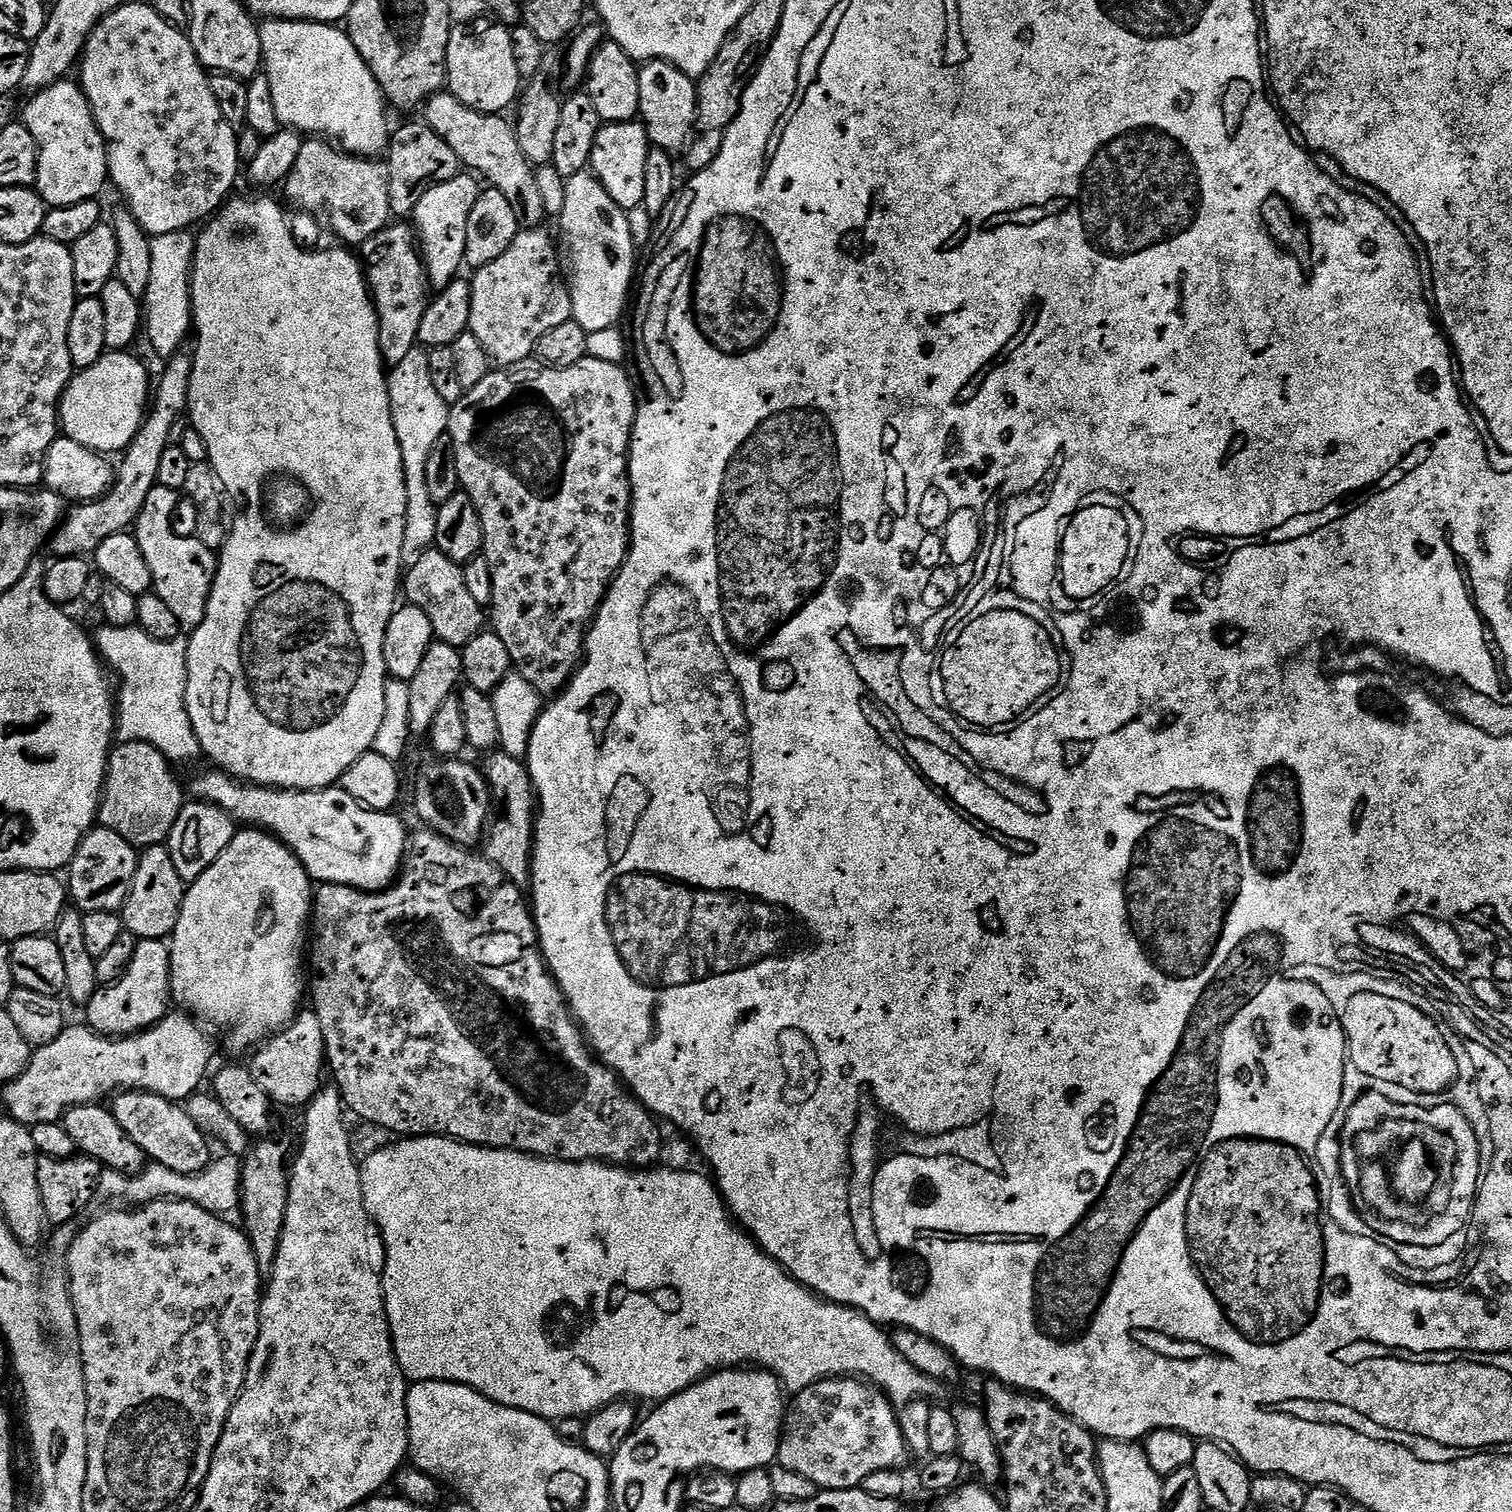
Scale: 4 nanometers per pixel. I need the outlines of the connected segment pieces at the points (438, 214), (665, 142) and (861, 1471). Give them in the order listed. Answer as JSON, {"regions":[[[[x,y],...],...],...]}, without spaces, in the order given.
{"regions":[[[[461,174],[450,178],[450,182],[442,182],[442,186],[434,186],[434,190],[422,194],[422,202],[418,202],[414,227],[433,289],[450,286],[461,275],[460,268],[465,267],[466,222],[470,222],[470,210],[474,210],[474,202],[478,202],[481,191],[481,181],[475,175]]],[[[650,60],[640,68],[639,119],[644,125],[651,147],[679,154],[691,144],[692,134],[696,130],[696,109],[700,107],[696,97],[697,87],[697,81],[693,77],[682,74],[682,70],[666,63],[665,60]]],[[[834,1376],[820,1380],[814,1386],[791,1397],[784,1431],[780,1437],[779,1467],[794,1470],[794,1474],[800,1474],[822,1490],[846,1490],[861,1487],[866,1478],[879,1472],[903,1469],[902,1466],[907,1460],[910,1460],[910,1453],[906,1438],[902,1436],[897,1409],[876,1385],[855,1376]]]]}

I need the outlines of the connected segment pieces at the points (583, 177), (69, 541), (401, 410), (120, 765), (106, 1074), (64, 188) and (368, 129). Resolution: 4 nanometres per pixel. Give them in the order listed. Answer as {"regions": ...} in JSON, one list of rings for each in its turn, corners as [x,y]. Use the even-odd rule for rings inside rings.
{"regions":[[[[587,171],[574,174],[567,180],[566,206],[562,206],[558,224],[560,267],[568,281],[572,319],[588,333],[617,327],[627,309],[638,272],[638,246],[630,238],[627,212],[614,202],[614,198],[610,198],[600,177]]],[[[181,350],[163,365],[164,373],[154,384],[154,399],[150,411],[145,415],[140,433],[134,438],[129,448],[124,449],[118,475],[107,496],[91,502],[81,503],[61,519],[57,529],[50,537],[52,556],[82,556],[87,557],[119,532],[129,531],[140,517],[142,506],[146,502],[146,494],[157,485],[158,466],[162,463],[162,454],[170,447],[170,430],[181,423],[188,410],[188,395],[190,394],[190,376],[192,374],[192,357],[187,351]]],[[[417,346],[406,354],[403,362],[387,373],[390,394],[390,414],[394,418],[394,434],[398,434],[398,446],[402,450],[402,466],[406,482],[406,530],[402,550],[405,561],[417,560],[420,555],[433,547],[438,534],[438,506],[430,498],[430,486],[426,486],[426,466],[434,446],[448,431],[450,406],[442,402],[430,379],[428,352]]],[[[139,740],[117,743],[108,754],[108,774],[100,797],[98,820],[103,827],[122,834],[138,850],[167,845],[168,835],[178,822],[178,814],[186,803],[186,788],[176,777],[173,761],[167,760],[154,746]]],[[[172,1010],[153,1028],[137,1032],[135,1036],[113,1038],[102,1036],[87,1026],[65,1027],[64,1032],[58,1034],[58,1038],[54,1038],[54,1042],[33,1051],[32,1061],[29,1062],[19,1078],[9,1080],[7,1084],[3,1085],[3,1111],[13,1120],[35,1126],[63,1121],[67,1109],[83,1104],[95,1104],[103,1101],[105,1099],[103,1096],[111,1097],[121,1090],[149,1092],[167,1100],[184,1102],[187,1096],[192,1096],[199,1090],[200,1083],[204,1079],[204,1083],[209,1079],[210,1069],[213,1067],[212,1044],[208,1041],[207,1034],[199,1026],[201,1027],[191,1015],[180,1010]]],[[[65,78],[31,95],[24,108],[22,123],[34,134],[40,147],[35,189],[49,208],[74,206],[74,202],[95,200],[104,183],[109,183],[110,145],[98,130],[90,102],[79,83]]],[[[264,20],[260,24],[260,37],[264,55],[262,72],[270,82],[274,110],[278,110],[278,118],[285,129],[312,138],[327,138],[353,156],[376,158],[387,149],[390,127],[384,91],[343,27],[302,20]]]]}

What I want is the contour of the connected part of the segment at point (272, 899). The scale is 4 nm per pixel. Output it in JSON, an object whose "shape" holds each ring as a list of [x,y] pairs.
{"shape":[[[251,826],[237,831],[236,837],[230,842],[230,846],[226,846],[226,850],[222,850],[222,854],[218,854],[218,862],[214,862],[214,866],[210,866],[210,870],[206,870],[206,874],[202,874],[202,878],[193,880],[187,885],[182,910],[178,914],[178,926],[170,937],[172,1000],[175,1003],[180,1003],[181,1005],[177,1005],[185,1013],[191,1014],[201,1021],[213,1020],[216,1024],[228,1024],[228,1037],[225,1038],[224,1044],[234,1055],[240,1056],[243,1052],[248,1051],[251,1053],[257,1046],[271,1040],[277,1032],[283,1032],[301,1011],[300,999],[303,996],[305,999],[306,996],[306,941],[310,936],[310,917],[313,903],[314,881],[302,866],[300,859],[288,849],[287,844],[283,844],[275,836]]]}

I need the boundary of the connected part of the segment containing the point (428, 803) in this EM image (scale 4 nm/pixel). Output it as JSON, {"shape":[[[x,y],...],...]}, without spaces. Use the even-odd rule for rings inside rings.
{"shape":[[[436,758],[433,761],[433,764],[428,764],[421,770],[420,777],[416,780],[416,812],[424,823],[421,825],[445,836],[452,844],[469,850],[475,849],[485,839],[490,824],[490,793],[483,771],[477,765],[475,768],[472,764],[463,764],[463,759],[460,758]]]}

